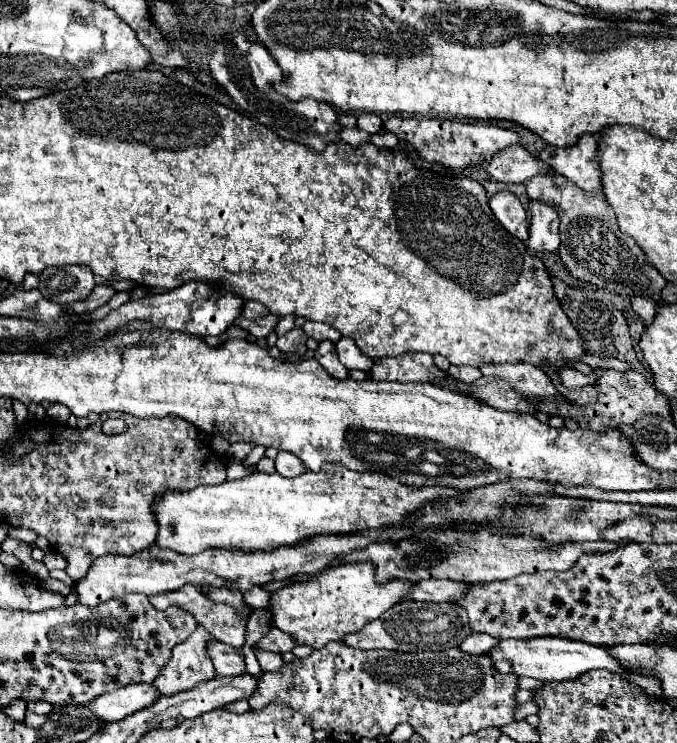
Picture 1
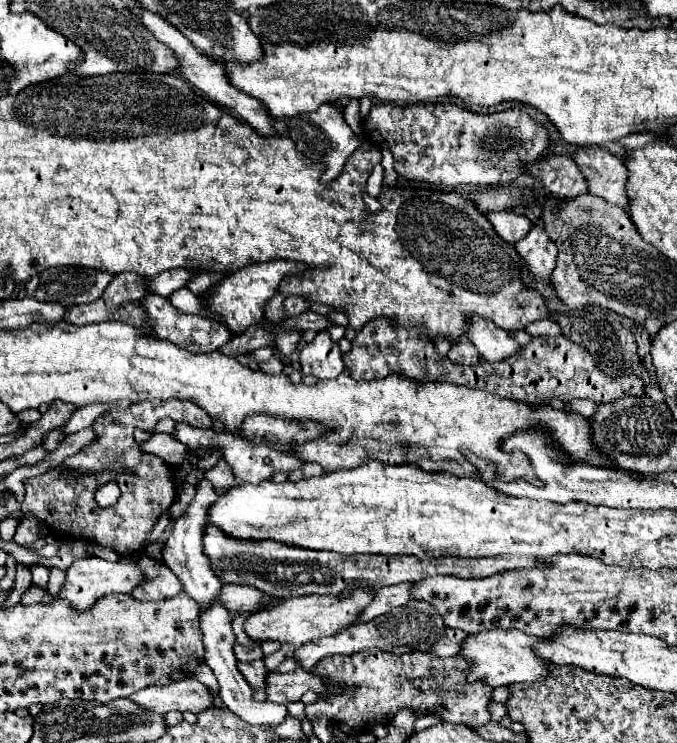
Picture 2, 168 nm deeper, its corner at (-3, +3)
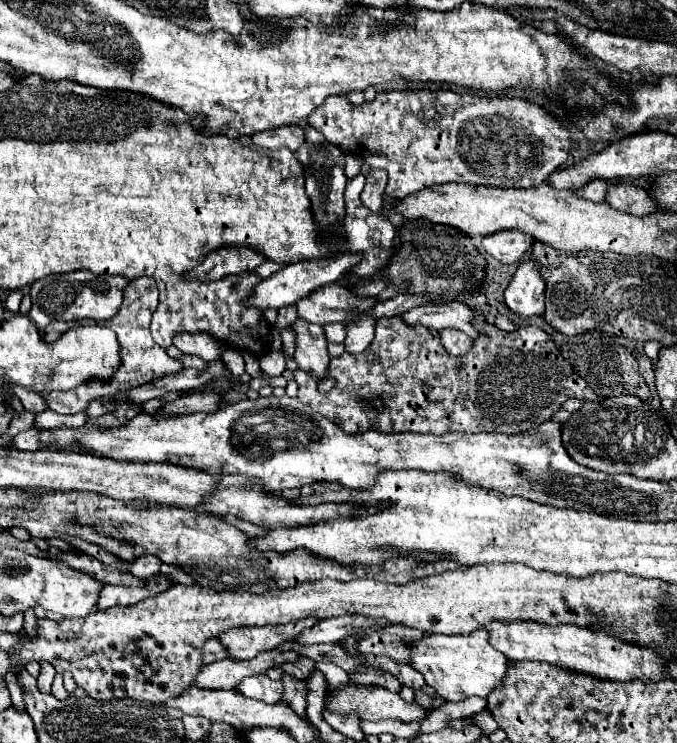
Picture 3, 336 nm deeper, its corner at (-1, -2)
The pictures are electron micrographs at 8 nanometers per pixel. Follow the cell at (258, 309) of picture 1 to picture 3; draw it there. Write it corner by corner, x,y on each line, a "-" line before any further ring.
289,305
289,307
283,307
283,309
277,311
277,331
285,329
285,327
291,327
295,321
297,321
295,305

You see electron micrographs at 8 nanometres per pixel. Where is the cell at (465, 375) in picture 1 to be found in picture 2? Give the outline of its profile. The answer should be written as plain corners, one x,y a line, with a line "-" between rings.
467,336
459,338
459,342
455,342
447,354
453,362
457,364
465,364
465,366
475,366
479,362
479,352
477,348
471,344
471,340

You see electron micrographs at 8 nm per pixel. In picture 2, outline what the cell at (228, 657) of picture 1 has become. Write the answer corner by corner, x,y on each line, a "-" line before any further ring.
255,660
255,662
249,662
249,664
243,664
239,662
239,672
247,678
247,682
251,684
251,688
255,690
255,700
257,702
263,702
267,700
267,692
263,692
263,680
267,678
269,670
265,668
263,660

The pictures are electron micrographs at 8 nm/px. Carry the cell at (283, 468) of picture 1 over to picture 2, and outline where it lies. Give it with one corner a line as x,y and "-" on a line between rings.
307,462
307,464
303,464
303,468
301,470
297,470
297,472
293,472
293,474
289,474
289,480
293,480
293,482
297,482
297,480
303,480
303,478
313,478
313,476
321,476
325,470
319,466
319,464
315,464
315,462

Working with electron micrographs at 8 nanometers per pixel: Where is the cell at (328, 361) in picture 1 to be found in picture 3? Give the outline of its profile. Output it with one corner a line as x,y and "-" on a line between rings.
297,319
293,325
297,333
297,351
295,361
299,369
309,371
309,375
323,379
329,371
329,353
327,353
327,337
321,325
313,325
305,319

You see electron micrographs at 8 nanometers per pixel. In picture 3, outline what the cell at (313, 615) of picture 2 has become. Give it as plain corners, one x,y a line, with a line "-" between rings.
307,617
303,621
287,625
239,627
237,631
225,631
225,635
221,635
219,639
229,649
233,659
253,659
263,651
273,651
279,645
293,641
303,633
303,629
311,629
317,621
317,617

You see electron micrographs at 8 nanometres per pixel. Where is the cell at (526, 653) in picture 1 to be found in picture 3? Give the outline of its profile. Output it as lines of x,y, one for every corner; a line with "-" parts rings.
479,629
473,635
429,635
425,639
419,639
413,643
413,653
411,653
411,665
423,673
425,681
429,687
433,687
437,691
439,697
443,697
445,701
463,701
471,695
477,697
487,697
497,685
501,685
501,679
507,673
509,667
509,659
505,655
501,655
501,651
497,651
491,643
489,643
489,631

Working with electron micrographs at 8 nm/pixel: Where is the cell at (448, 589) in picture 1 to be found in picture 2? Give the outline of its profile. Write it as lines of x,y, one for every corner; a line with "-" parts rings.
409,582
395,584
395,586
383,586
373,594
373,600
361,610
361,614
355,622
369,622
369,620
389,612
391,608
403,606
407,602
409,602

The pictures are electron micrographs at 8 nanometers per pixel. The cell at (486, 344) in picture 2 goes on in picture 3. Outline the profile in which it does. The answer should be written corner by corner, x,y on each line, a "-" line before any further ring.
453,301
453,303
441,303
441,305
421,305
413,307
407,313
403,313
403,319
409,321
411,325
421,323
429,329
441,331
441,329
459,329
463,333
469,333
471,339
477,339
479,333
473,327
473,307

